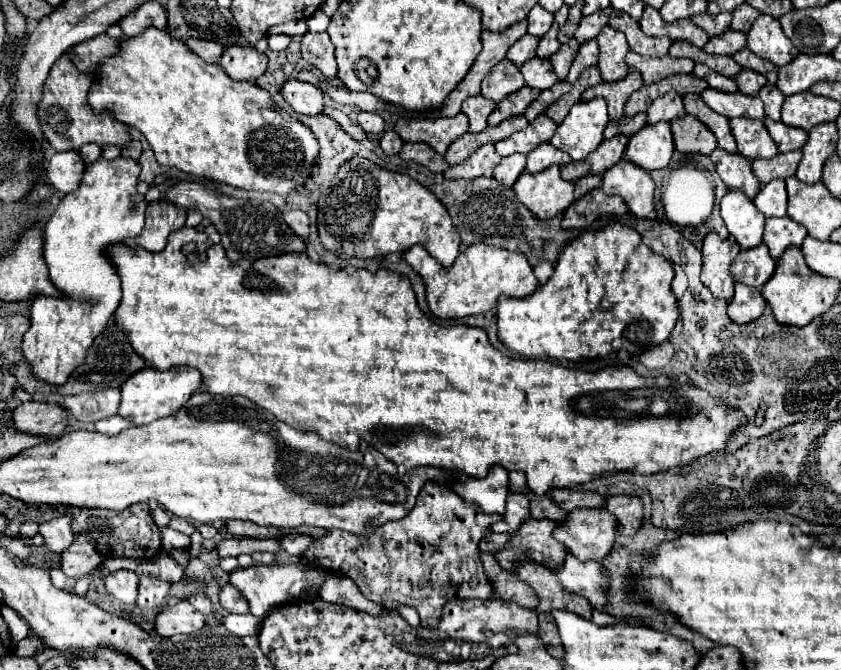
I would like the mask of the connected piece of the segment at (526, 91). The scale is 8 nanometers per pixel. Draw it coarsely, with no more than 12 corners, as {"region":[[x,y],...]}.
{"region":[[519,88],[489,114],[495,126],[519,116],[539,96],[537,88]]}

